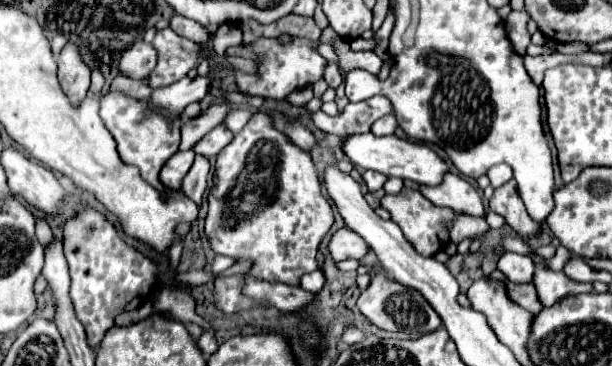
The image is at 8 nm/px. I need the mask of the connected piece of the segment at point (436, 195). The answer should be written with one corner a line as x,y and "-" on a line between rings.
445,174
441,186
419,186
419,192
435,206
453,208
457,214
483,216
483,202
475,188
457,174

